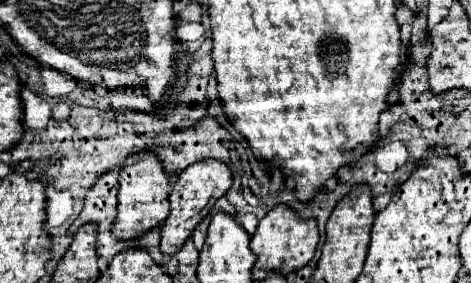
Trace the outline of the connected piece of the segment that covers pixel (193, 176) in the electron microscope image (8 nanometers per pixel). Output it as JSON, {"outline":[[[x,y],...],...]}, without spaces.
{"outline":[[[197,162],[189,166],[189,170],[183,170],[177,176],[177,182],[171,192],[171,214],[165,220],[161,228],[161,252],[167,256],[173,256],[183,248],[187,238],[193,234],[197,224],[211,212],[217,198],[225,196],[225,192],[231,188],[231,170],[223,162]]]}

